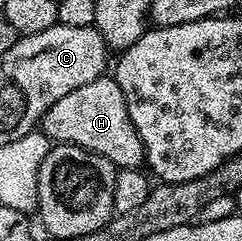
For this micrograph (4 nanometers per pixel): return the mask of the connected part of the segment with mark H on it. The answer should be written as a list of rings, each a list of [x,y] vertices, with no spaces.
[[[112,75],[100,76],[95,82],[87,82],[87,86],[79,86],[79,90],[71,90],[71,94],[63,94],[59,102],[55,102],[41,115],[40,131],[58,144],[74,144],[83,146],[95,154],[103,154],[118,169],[141,168],[145,164],[145,147],[131,122],[131,114],[127,114],[127,102],[123,98],[123,90],[119,90],[116,79]]]

